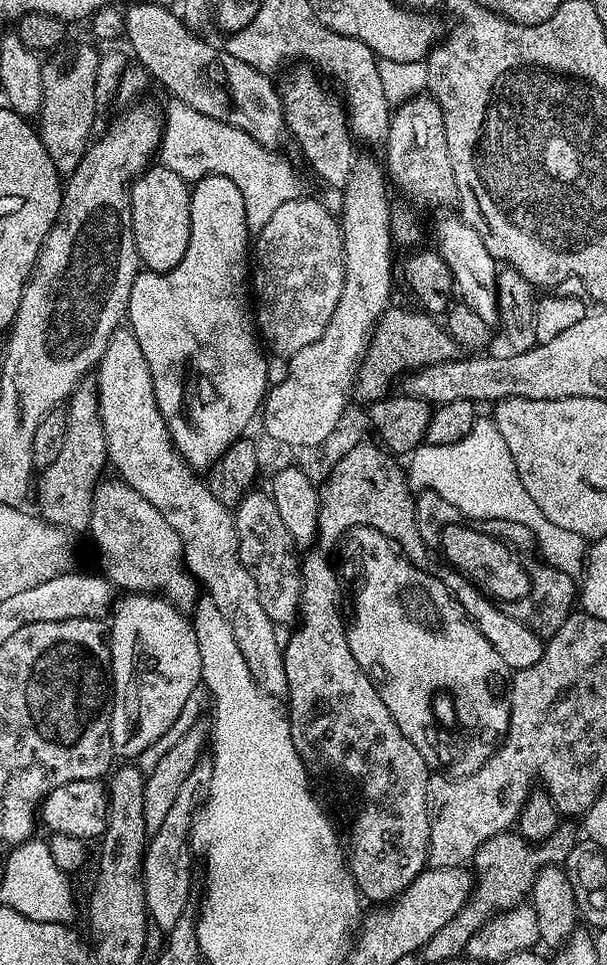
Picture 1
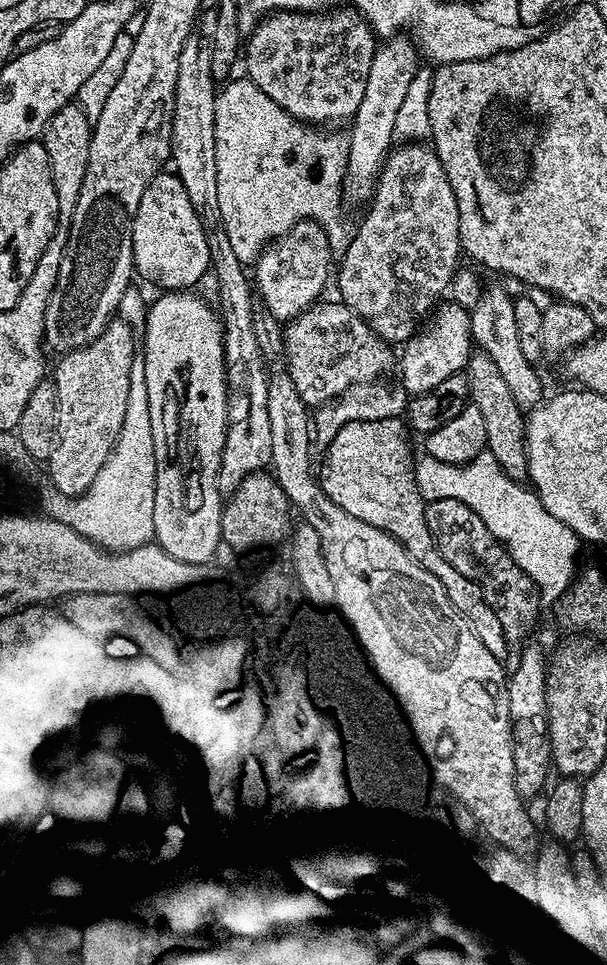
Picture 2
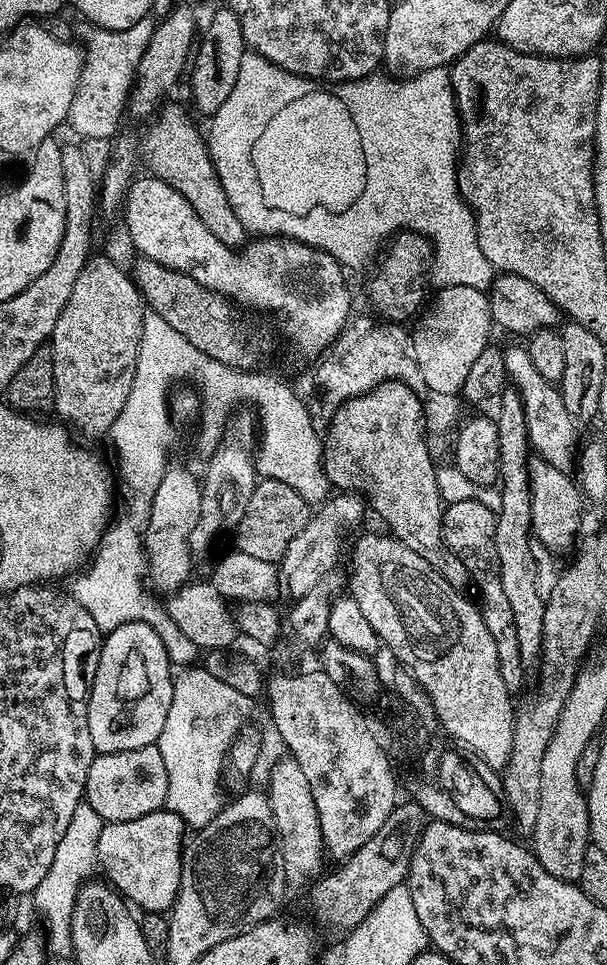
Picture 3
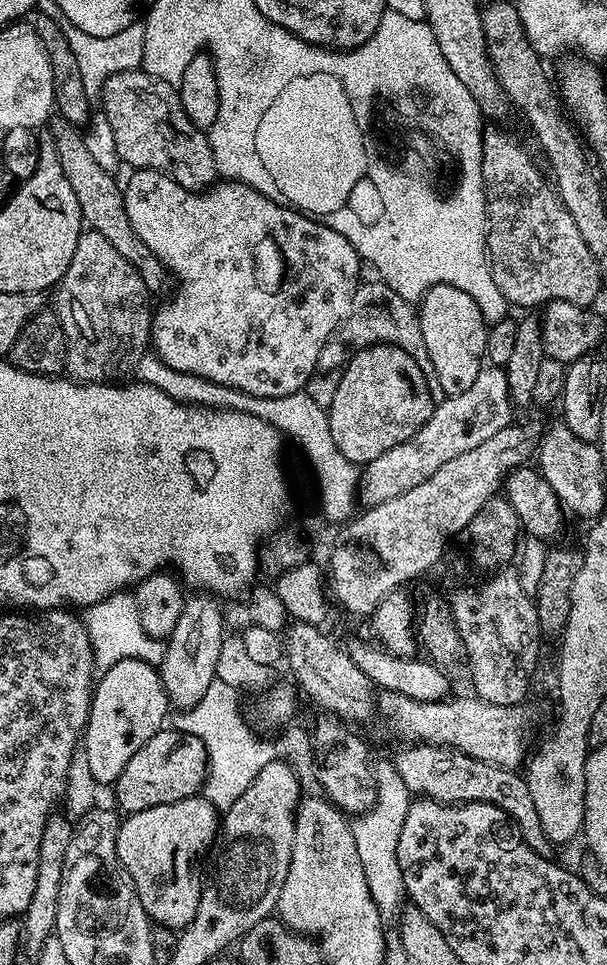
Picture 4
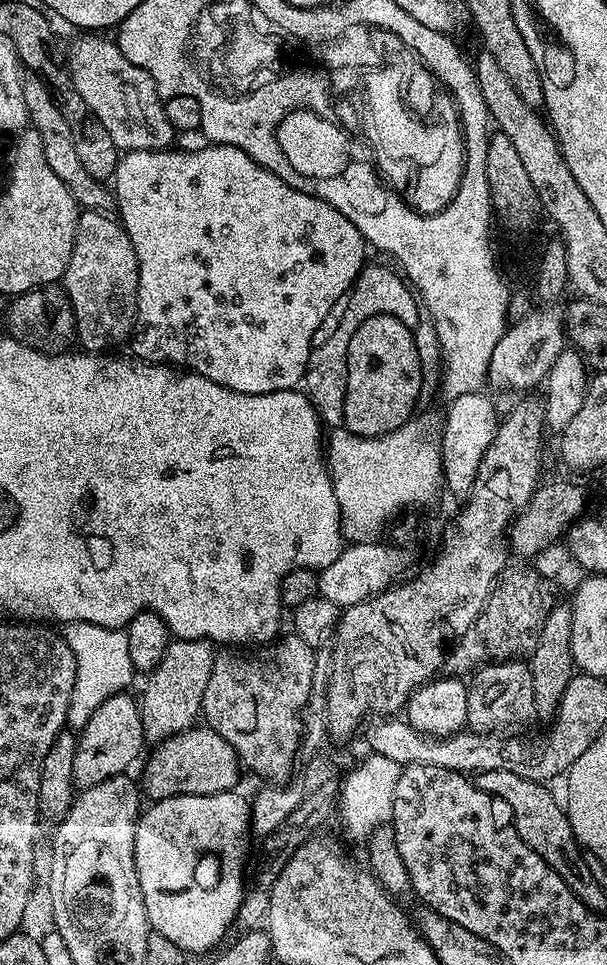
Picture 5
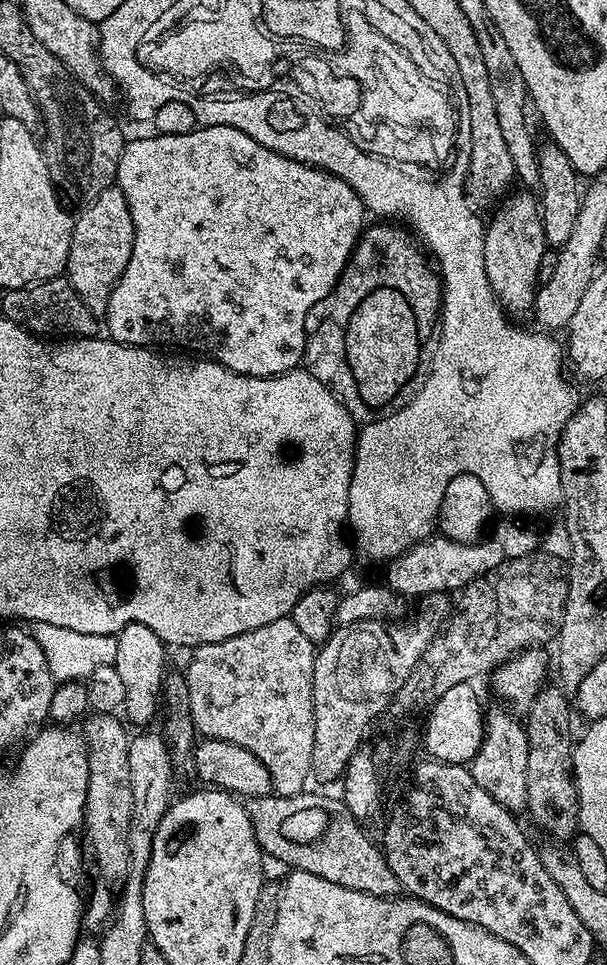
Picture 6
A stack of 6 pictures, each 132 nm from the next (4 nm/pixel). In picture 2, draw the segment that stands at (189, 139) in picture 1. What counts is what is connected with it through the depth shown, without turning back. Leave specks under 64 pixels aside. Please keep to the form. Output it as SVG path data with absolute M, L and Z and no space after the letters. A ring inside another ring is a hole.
M247 78L241 80L233 79L225 83L216 94L216 129L214 130L214 154L218 154L218 199L221 203L222 222L226 230L226 235L230 238L231 249L234 250L235 257L240 259L245 266L255 265L260 259L265 248L273 240L284 236L292 229L299 220L315 220L317 224L322 224L328 232L328 243L332 245L333 253L343 253L348 246L350 239L350 228L340 221L340 200L345 199L344 180L348 174L348 139L347 135L327 136L327 131L313 130L303 120L296 120L289 112L258 88L254 82Z

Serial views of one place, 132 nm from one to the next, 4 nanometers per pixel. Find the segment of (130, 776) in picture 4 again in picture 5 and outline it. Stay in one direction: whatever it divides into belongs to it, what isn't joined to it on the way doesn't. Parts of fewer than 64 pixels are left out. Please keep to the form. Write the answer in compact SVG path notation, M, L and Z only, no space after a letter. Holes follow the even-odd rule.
M193 726L168 740L159 741L155 748L156 753L148 760L148 773L144 776L144 784L142 780L143 791L147 795L149 792L153 801L165 800L171 796L205 796L206 794L231 792L240 780L242 765L234 746L230 746L230 742L226 742L226 738L222 738L222 734L218 734L213 728Z

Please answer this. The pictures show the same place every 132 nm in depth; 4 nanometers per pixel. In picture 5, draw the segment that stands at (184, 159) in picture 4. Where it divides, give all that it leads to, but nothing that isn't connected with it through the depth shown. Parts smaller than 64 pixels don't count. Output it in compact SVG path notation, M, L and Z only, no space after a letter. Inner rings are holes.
M98 34L81 36L84 36L81 40L71 41L66 71L72 88L82 94L82 102L86 102L94 118L106 126L110 142L114 142L121 153L165 147L166 124L162 119L161 105L152 104L154 85L151 76L129 62L120 53L119 44L111 39L102 40Z

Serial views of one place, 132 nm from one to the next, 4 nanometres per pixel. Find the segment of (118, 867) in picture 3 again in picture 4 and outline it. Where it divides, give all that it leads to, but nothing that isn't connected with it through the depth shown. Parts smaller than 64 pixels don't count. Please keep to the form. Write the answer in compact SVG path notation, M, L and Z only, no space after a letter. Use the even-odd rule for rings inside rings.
M200 794L162 806L150 806L150 810L134 812L120 820L120 829L116 835L118 858L130 874L132 884L136 887L136 893L146 910L149 921L173 930L182 930L194 918L194 910L198 908L200 889L197 877L196 880L192 877L192 863L195 862L196 855L200 851L201 855L216 839L217 831L218 811Z

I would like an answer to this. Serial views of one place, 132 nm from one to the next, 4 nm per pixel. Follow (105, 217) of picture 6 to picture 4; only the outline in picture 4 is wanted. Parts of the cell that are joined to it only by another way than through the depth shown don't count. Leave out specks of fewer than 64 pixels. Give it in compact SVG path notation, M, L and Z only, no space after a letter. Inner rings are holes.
M91 230L81 231L78 246L74 246L74 258L66 266L66 274L54 289L56 304L54 310L62 322L66 334L66 358L64 366L67 375L81 384L106 384L119 381L127 372L135 373L140 360L150 348L152 338L153 297L146 282L138 278L138 270L114 250L114 245L102 234Z

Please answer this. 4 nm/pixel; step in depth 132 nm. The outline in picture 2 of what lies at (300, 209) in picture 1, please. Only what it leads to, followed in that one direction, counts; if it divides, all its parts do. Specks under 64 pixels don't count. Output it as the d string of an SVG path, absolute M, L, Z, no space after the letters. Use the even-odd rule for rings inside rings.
M299 220L286 235L271 241L254 265L254 288L258 293L259 303L261 300L268 307L269 314L277 316L280 322L294 320L317 303L316 299L323 294L324 287L328 284L328 271L331 268L333 271L334 253L332 245L328 243L327 230L315 220Z

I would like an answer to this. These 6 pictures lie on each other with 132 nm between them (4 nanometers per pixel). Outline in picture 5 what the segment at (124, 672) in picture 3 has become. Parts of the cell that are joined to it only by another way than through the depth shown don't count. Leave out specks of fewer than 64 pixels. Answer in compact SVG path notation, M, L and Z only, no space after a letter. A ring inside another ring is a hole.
M128 694L109 697L95 710L86 726L79 729L76 753L74 754L73 782L77 789L93 788L113 774L123 773L136 760L140 747L146 741L142 730L140 706Z

